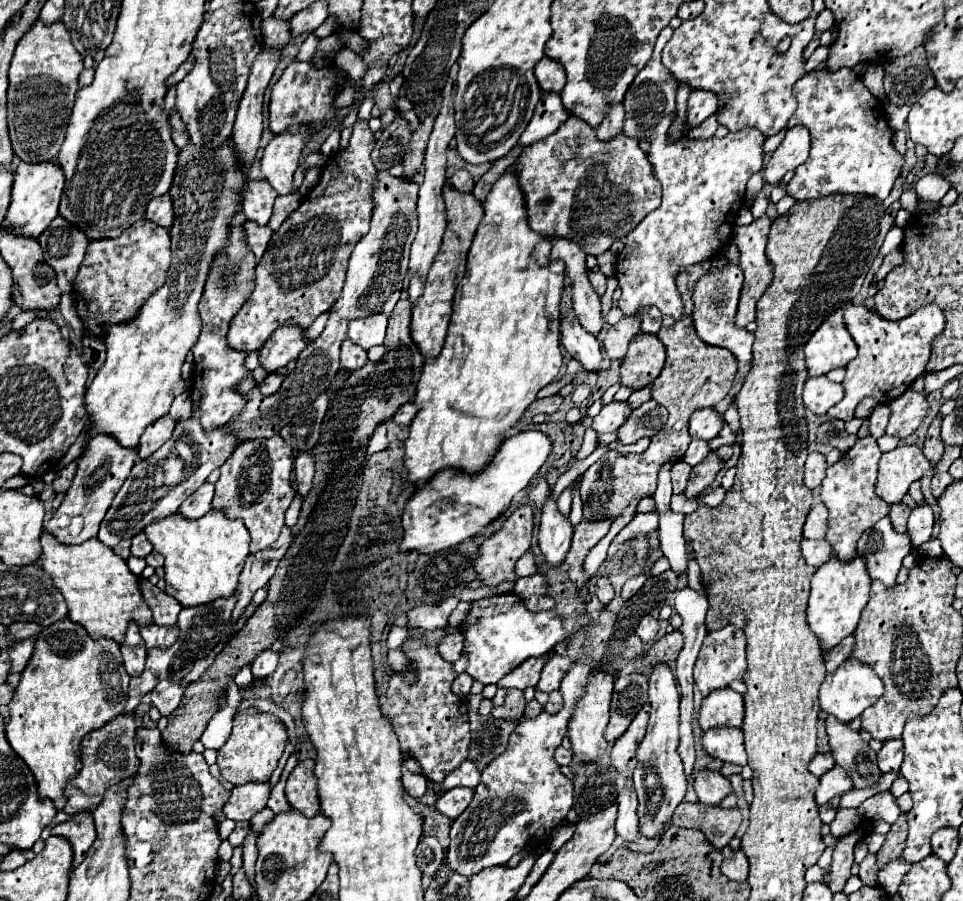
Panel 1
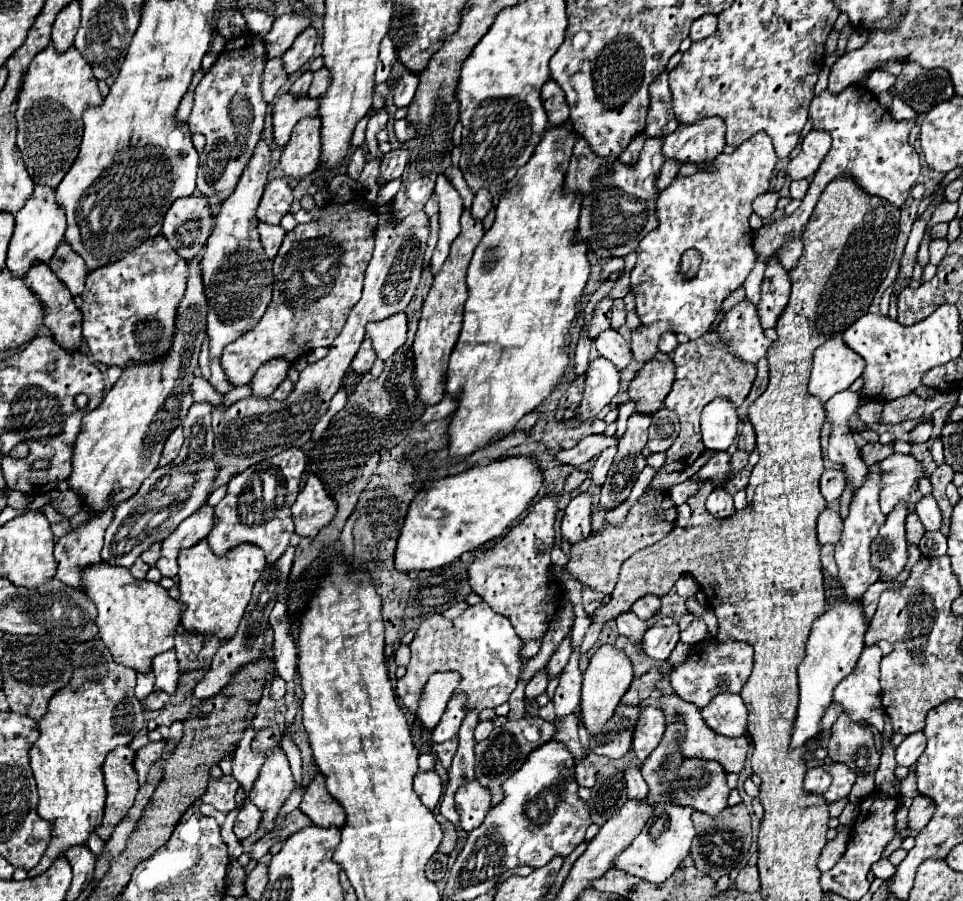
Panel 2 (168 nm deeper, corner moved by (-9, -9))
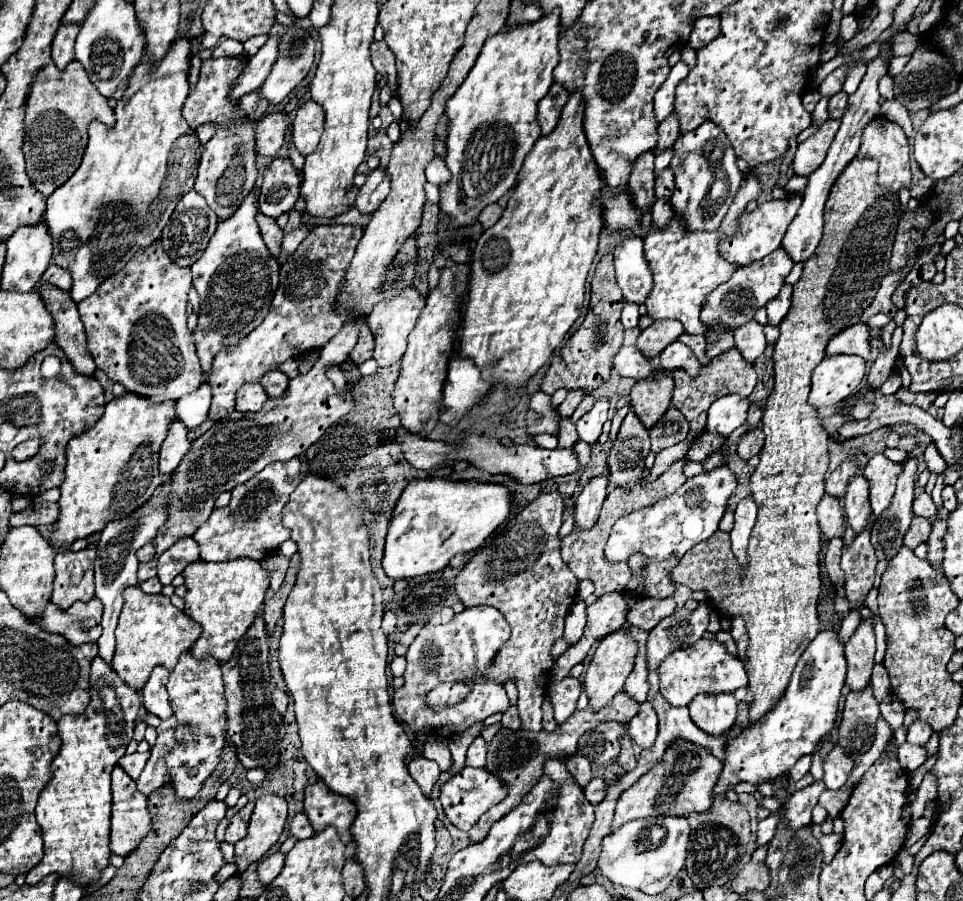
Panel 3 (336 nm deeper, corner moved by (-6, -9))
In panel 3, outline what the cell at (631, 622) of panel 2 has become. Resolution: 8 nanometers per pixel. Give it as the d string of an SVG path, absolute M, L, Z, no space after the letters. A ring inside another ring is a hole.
M627 628L629 634L635 636L635 640L639 640L639 654L637 654L637 664L633 668L633 672L629 674L627 682L625 682L625 692L639 704L643 704L647 700L647 690L649 690L649 684L647 684L647 666L645 666L645 640L647 640L647 634L639 632L637 628Z

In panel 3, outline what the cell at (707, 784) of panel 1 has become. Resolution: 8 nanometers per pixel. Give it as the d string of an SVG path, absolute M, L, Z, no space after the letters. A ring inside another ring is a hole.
M677 738L669 744L663 758L621 794L617 802L613 830L637 818L689 816L691 812L709 810L709 804L713 802L713 784L717 782L721 768L723 762L717 760L705 746Z

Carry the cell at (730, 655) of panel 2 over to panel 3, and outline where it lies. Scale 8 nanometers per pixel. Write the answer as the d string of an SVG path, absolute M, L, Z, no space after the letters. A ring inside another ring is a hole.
M699 640L693 648L677 650L671 656L665 658L665 664L661 664L659 672L659 686L663 698L673 706L687 706L693 696L697 694L717 694L717 692L735 692L741 686L747 686L747 674L743 668L743 662L739 658L733 658L727 654L725 646L717 640Z

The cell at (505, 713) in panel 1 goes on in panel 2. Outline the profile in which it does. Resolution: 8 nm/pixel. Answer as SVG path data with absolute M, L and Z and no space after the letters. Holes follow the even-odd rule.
M544 670L536 672L534 678L526 684L526 698L528 698L528 696L530 696L530 698L540 696L542 692L546 692L546 686L548 686L548 680L544 680Z

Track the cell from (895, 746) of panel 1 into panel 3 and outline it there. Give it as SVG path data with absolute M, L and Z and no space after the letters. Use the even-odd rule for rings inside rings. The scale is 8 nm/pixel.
M915 720L911 726L909 726L909 734L907 734L907 742L911 744L919 744L919 746L925 746L927 740L931 738L933 734L933 728L929 724L925 724L923 720Z

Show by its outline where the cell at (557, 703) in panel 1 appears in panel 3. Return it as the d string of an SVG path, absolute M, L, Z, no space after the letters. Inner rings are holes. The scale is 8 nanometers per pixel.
M573 754L571 760L565 762L565 768L569 770L569 774L575 778L575 782L581 788L585 788L591 782L591 778L593 778L593 774L591 774L591 762L587 758L579 756L579 754Z

